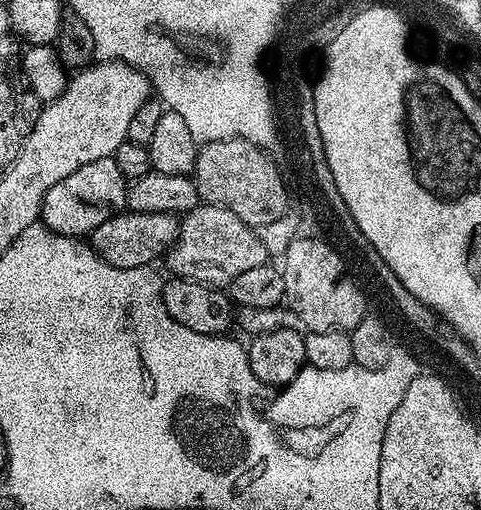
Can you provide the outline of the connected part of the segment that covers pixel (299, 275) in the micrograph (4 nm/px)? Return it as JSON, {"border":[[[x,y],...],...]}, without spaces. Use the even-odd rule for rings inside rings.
{"border":[[[296,238],[288,244],[284,255],[286,266],[281,267],[284,276],[286,296],[285,305],[291,315],[303,322],[301,325],[309,332],[328,332],[329,330],[345,330],[356,328],[360,320],[367,314],[367,304],[358,295],[342,273],[338,258],[312,238]],[[306,325],[306,326],[305,326]]]}

